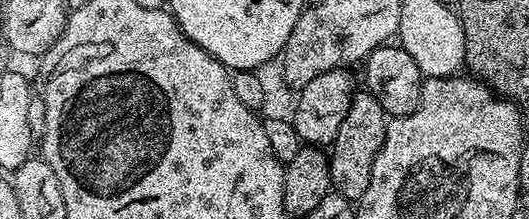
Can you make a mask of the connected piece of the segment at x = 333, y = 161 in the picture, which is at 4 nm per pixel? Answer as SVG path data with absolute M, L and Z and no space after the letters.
M368 92L354 93L353 103L343 116L343 124L339 124L339 132L331 143L329 167L333 190L350 200L360 200L363 192L367 192L367 184L371 184L371 168L375 164L375 156L385 139L385 123L387 115L379 100Z

